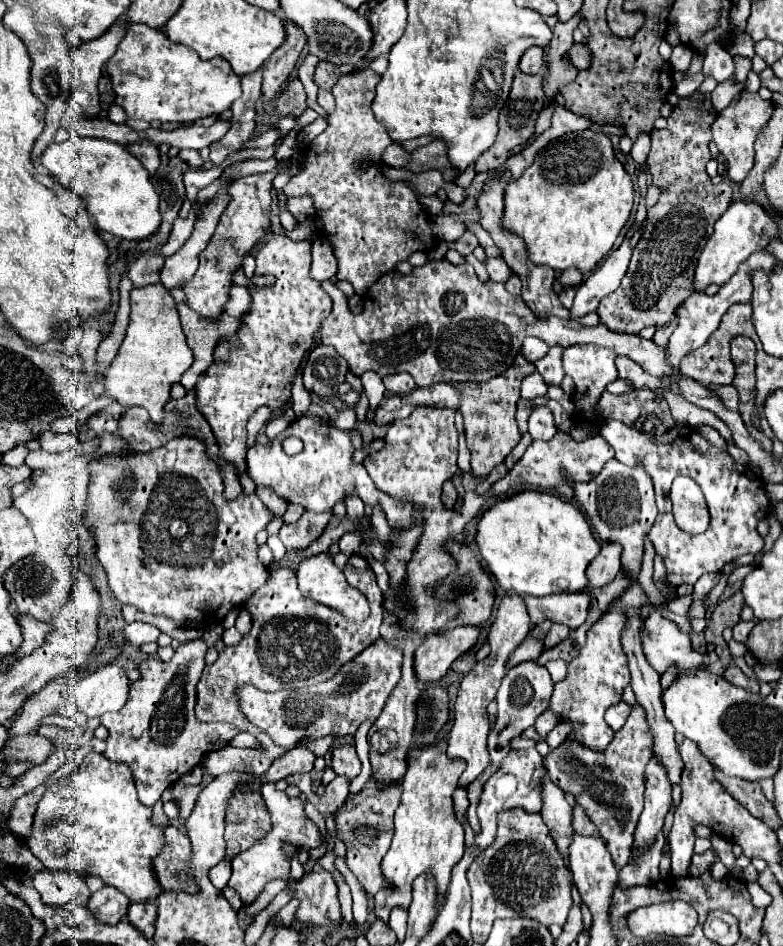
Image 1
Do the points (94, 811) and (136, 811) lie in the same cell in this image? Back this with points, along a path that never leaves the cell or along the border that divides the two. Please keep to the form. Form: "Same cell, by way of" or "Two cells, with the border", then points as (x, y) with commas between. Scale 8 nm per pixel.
Same cell, by way of (115, 811)

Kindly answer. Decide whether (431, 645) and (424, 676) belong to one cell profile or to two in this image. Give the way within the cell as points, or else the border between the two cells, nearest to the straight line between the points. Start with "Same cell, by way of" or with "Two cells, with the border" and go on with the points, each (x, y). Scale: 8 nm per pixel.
Same cell, by way of (426, 661)

